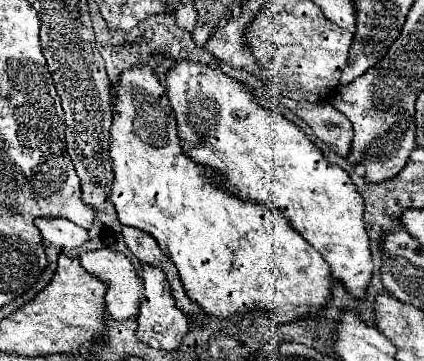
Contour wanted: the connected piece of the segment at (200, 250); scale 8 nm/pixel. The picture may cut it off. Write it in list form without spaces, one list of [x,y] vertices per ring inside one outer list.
[[[137,65],[137,67],[129,67],[119,75],[119,83],[115,85],[115,97],[113,97],[113,125],[111,125],[111,135],[109,135],[109,157],[111,157],[111,165],[113,165],[113,187],[111,187],[111,203],[117,209],[119,221],[123,225],[129,227],[137,227],[141,231],[147,231],[149,235],[153,235],[159,243],[159,247],[163,249],[163,253],[175,263],[175,267],[179,269],[183,287],[187,291],[187,295],[197,301],[207,313],[221,317],[221,319],[229,319],[237,313],[245,313],[249,309],[267,309],[271,311],[271,321],[275,325],[283,325],[289,323],[297,317],[305,317],[305,315],[313,315],[321,305],[327,303],[329,299],[329,285],[331,285],[331,269],[325,263],[325,259],[321,257],[321,253],[317,249],[313,249],[293,227],[291,223],[285,221],[285,215],[281,215],[279,211],[267,207],[265,203],[255,203],[249,199],[241,199],[235,193],[231,195],[231,191],[223,191],[223,187],[219,185],[217,177],[211,175],[209,169],[205,169],[205,165],[195,163],[183,149],[181,149],[181,141],[179,141],[179,133],[177,133],[177,123],[175,123],[175,111],[169,105],[169,99],[165,95],[165,87],[161,85],[161,81],[157,79],[157,75],[153,73],[153,69],[149,65]]]

